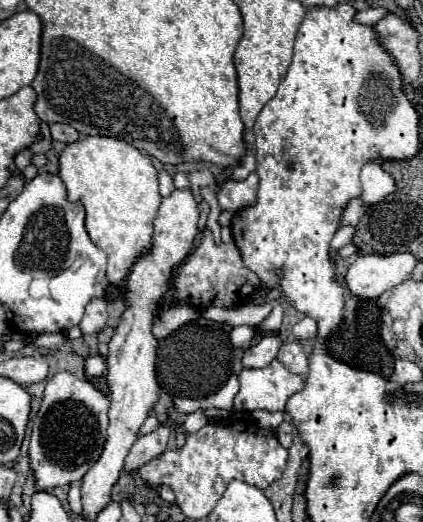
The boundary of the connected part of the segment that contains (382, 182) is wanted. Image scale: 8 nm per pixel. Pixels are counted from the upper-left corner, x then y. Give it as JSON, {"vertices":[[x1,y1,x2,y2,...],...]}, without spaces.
{"vertices":[[369,161,361,171,361,185,363,185,363,205,373,207,383,201,387,195,395,193,395,179,383,171,383,167,375,161]]}

